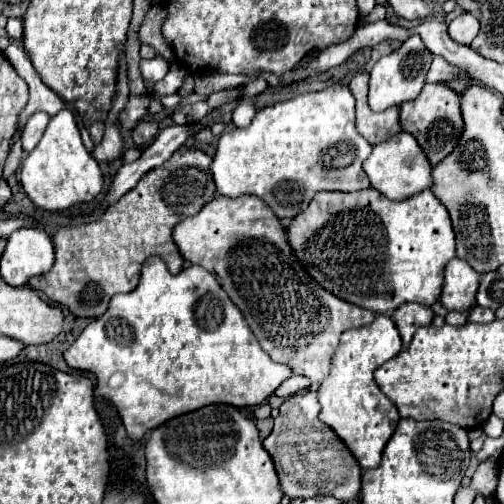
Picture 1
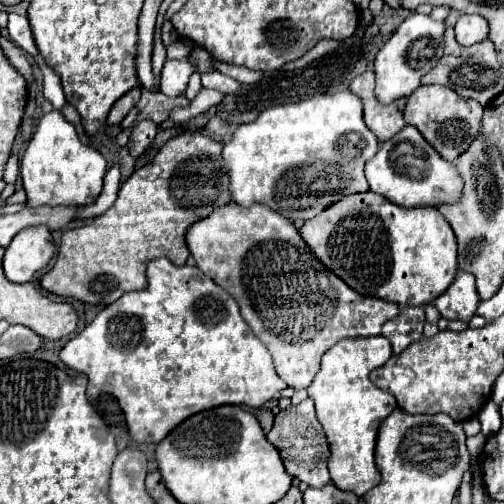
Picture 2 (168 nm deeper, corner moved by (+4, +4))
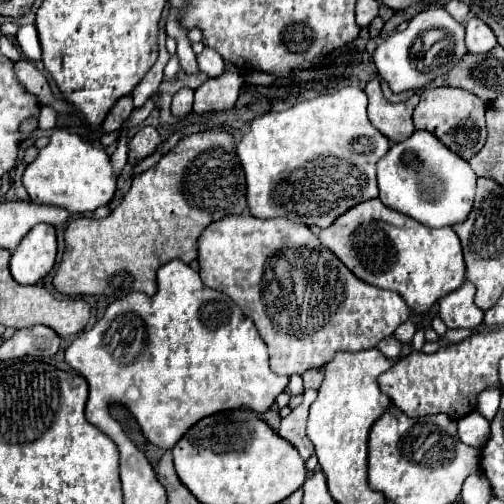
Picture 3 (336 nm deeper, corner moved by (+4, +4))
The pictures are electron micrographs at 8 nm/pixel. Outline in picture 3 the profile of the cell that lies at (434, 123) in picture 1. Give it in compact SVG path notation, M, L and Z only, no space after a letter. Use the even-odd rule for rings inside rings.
M437 87L425 89L421 93L421 101L413 111L415 129L425 129L433 133L447 149L457 153L463 159L471 159L485 143L485 103L469 91L461 91L455 87Z

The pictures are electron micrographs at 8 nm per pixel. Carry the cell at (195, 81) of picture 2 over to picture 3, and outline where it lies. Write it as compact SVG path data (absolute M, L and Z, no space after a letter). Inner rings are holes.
M181 87L171 101L171 115L173 117L187 117L193 111L193 89Z

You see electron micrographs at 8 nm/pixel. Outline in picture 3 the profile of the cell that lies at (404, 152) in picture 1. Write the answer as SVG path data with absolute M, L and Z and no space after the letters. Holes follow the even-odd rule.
M415 131L411 137L391 145L387 155L377 161L379 199L427 227L445 227L459 223L473 207L477 175L465 159L449 151L429 131ZM435 177L435 179L427 179Z

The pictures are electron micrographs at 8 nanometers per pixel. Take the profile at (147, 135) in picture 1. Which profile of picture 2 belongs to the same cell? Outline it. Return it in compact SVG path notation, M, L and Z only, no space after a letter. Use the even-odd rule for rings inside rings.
M139 121L133 131L131 131L131 137L129 137L129 153L133 157L139 157L149 145L151 141L155 139L157 135L157 125L153 121Z

